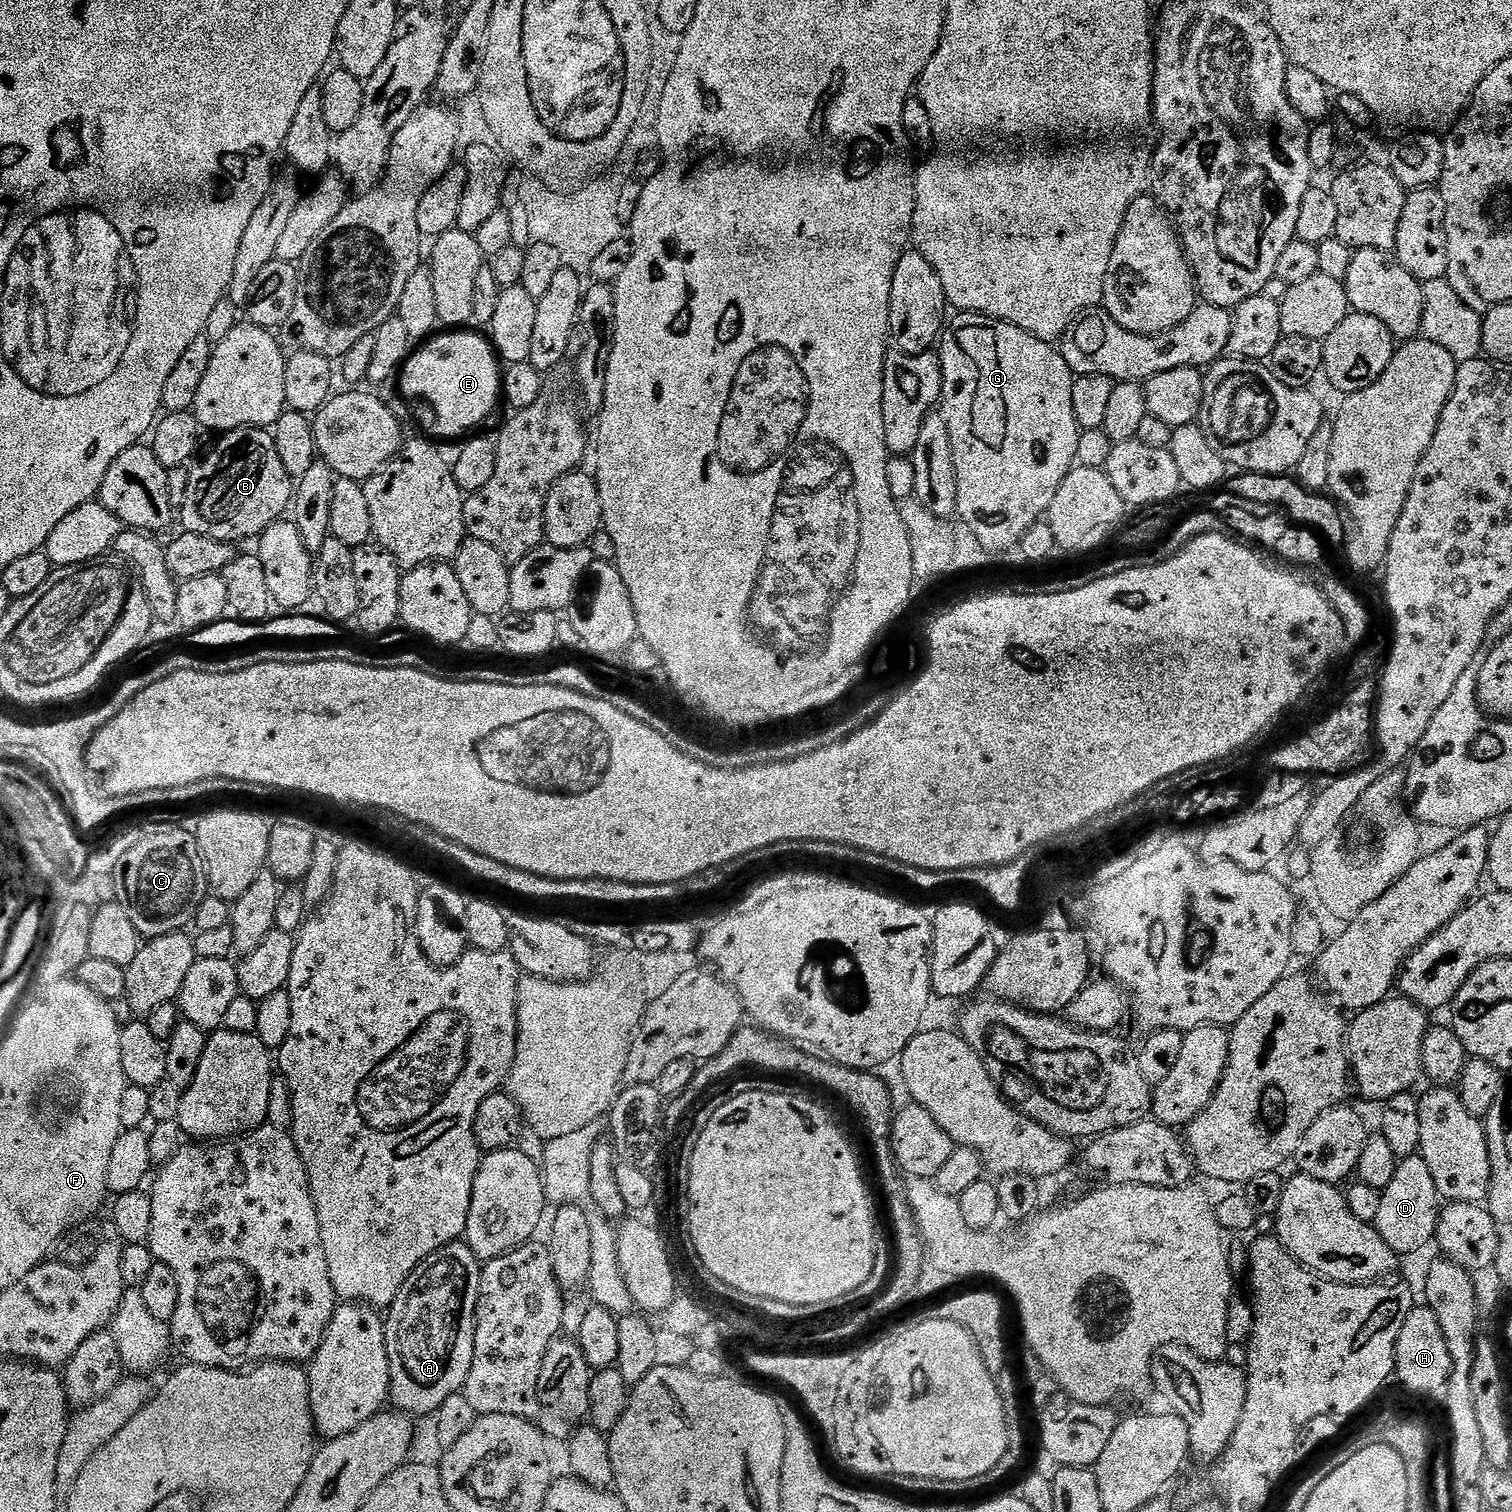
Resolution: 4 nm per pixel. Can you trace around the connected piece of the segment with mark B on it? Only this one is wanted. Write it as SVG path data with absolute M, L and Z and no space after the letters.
M240 428L234 429L233 432L225 432L219 437L220 440L216 444L216 449L197 466L188 472L188 487L184 490L184 502L178 508L178 520L182 525L183 531L193 532L194 534L202 534L206 538L214 538L215 540L226 540L229 542L241 542L240 540L248 540L259 537L261 532L268 529L271 524L277 523L281 519L280 516L284 511L289 511L290 505L294 500L294 480L286 474L286 466L282 466L282 458L278 458L278 446L276 445L276 437L271 431L263 428Z

